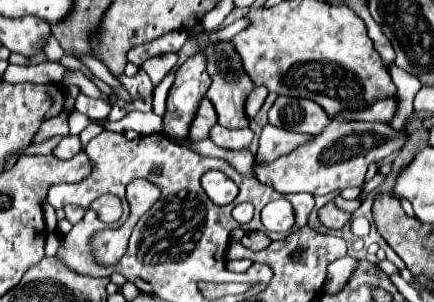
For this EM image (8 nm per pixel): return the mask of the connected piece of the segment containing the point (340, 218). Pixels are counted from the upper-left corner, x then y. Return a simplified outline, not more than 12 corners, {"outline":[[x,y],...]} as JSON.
{"outline":[[326,203],[318,215],[328,229],[342,229],[350,215],[334,203]]}

